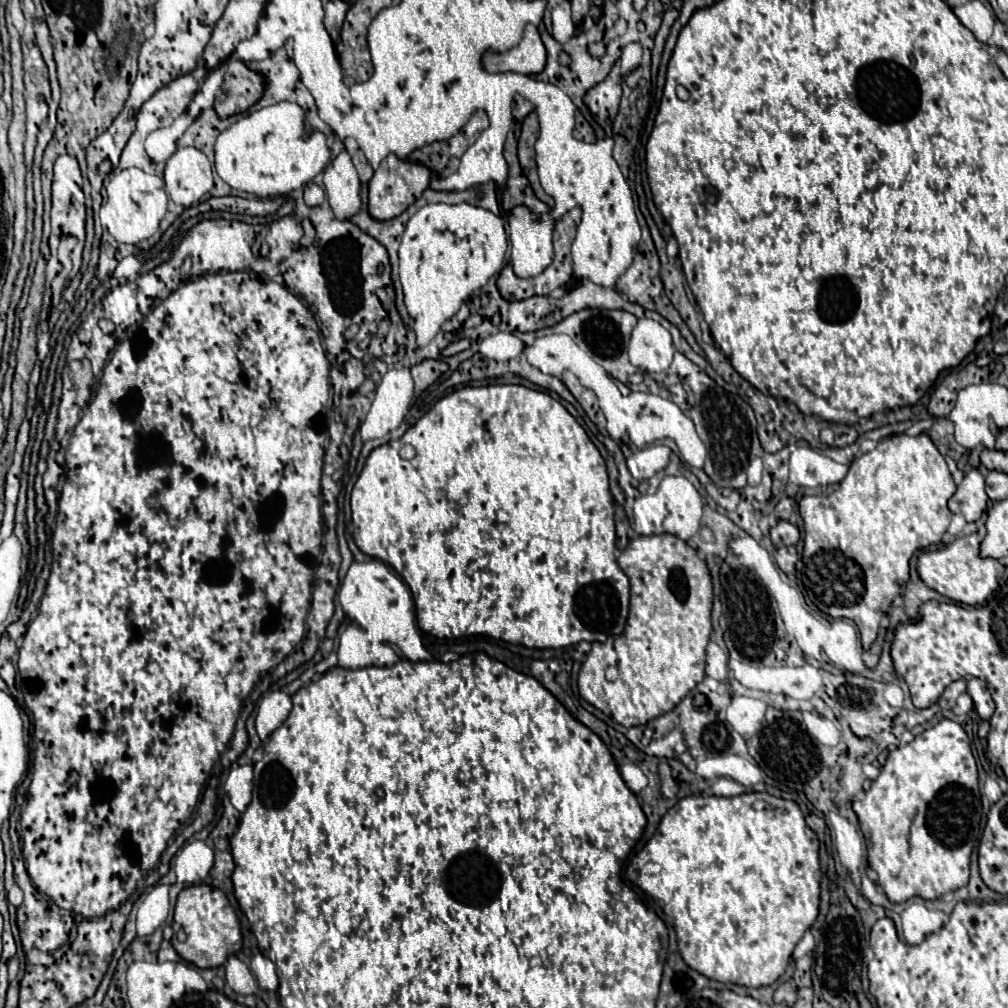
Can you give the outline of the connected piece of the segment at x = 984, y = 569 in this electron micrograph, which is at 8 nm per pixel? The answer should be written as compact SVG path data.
M978 534L970 536L960 536L952 544L940 548L940 550L922 550L918 554L918 574L922 582L936 590L938 594L958 602L958 604L968 604L968 606L978 606L984 604L990 594L998 588L998 582L1004 574L1004 566L996 562L994 558L980 558L978 556L978 546L982 538Z

